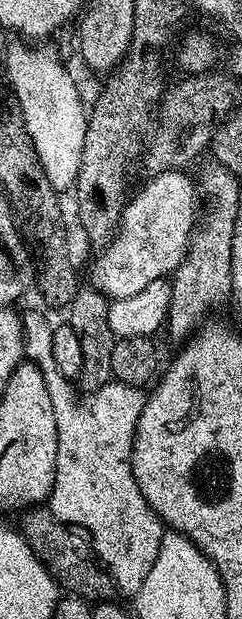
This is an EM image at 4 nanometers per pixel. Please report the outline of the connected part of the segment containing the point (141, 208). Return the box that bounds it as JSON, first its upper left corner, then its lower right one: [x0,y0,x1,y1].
[89,169,200,300]

